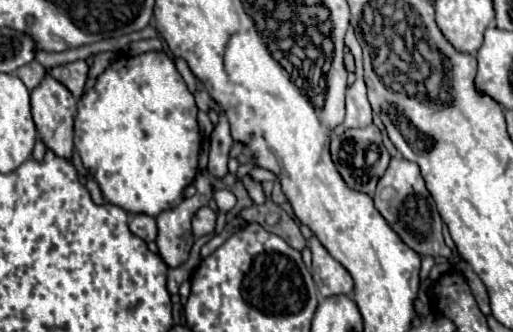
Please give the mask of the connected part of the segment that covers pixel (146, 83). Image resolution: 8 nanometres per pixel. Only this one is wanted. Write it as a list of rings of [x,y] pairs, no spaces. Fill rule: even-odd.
[[[146,51],[142,55],[118,55],[116,61],[112,65],[108,65],[108,69],[98,75],[94,87],[90,91],[84,93],[82,99],[78,99],[78,115],[76,115],[76,121],[74,121],[74,147],[84,163],[84,167],[88,169],[88,173],[94,177],[94,181],[100,185],[102,189],[102,195],[108,203],[128,211],[128,213],[144,213],[144,215],[150,215],[150,217],[156,217],[158,213],[166,211],[166,209],[172,209],[172,205],[176,207],[180,201],[182,201],[182,191],[194,181],[196,173],[198,173],[198,151],[200,151],[200,127],[198,127],[198,107],[194,103],[194,97],[192,93],[188,91],[182,75],[178,73],[174,61],[164,53],[164,51]]]

